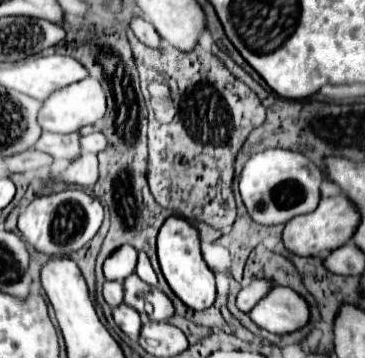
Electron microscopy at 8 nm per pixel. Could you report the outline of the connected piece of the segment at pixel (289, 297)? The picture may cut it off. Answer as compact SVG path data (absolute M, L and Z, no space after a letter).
M272 288L250 312L250 320L272 334L290 334L308 322L308 304L292 288Z

